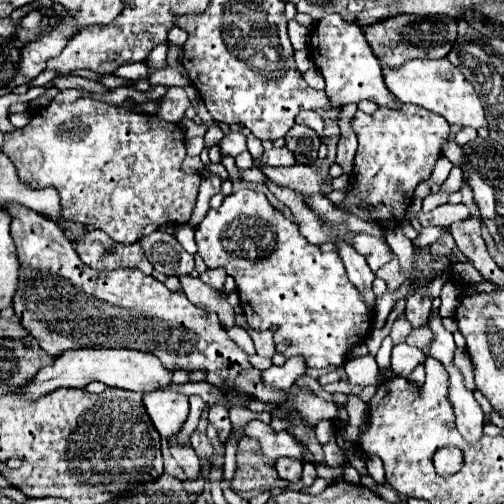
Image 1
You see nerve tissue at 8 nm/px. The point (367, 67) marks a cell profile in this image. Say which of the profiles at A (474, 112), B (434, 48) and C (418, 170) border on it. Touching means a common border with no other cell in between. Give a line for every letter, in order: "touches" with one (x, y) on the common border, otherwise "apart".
A: touches (385, 82)
B: touches (370, 47)
C: touches (388, 106)

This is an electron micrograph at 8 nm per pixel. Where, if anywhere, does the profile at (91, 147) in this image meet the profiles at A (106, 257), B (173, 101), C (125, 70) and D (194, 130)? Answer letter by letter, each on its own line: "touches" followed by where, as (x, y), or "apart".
A: touches (115, 240)
B: touches (167, 120)
C: apart
D: touches (182, 130)

